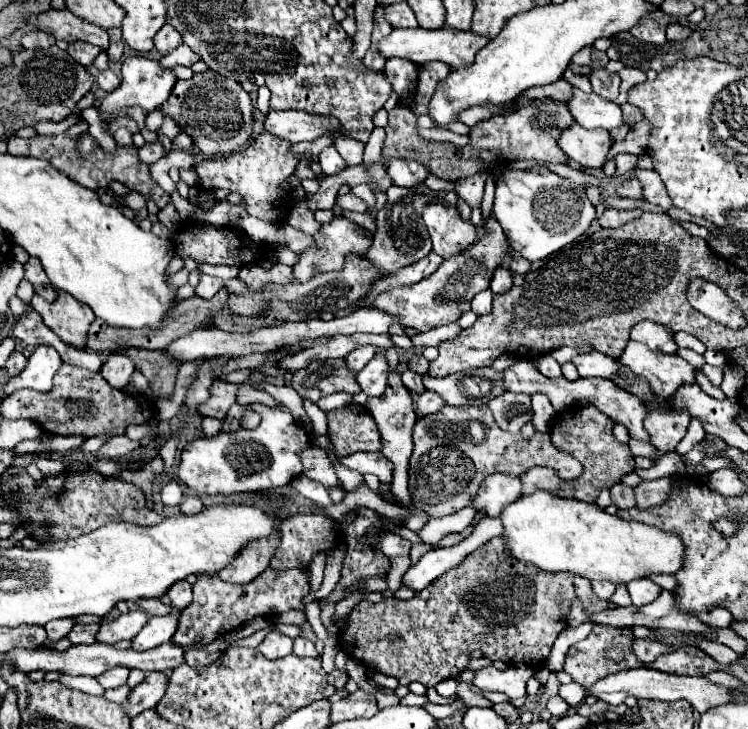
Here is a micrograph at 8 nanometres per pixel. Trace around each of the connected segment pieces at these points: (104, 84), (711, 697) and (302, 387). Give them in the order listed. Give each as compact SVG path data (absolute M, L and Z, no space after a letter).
M105 69L105 71L99 71L97 73L97 85L103 89L103 91L107 91L107 93L111 93L113 89L117 89L119 87L119 77L111 71L111 69Z
M629 669L629 671L619 671L613 675L607 675L603 679L599 679L597 683L593 683L587 689L587 695L593 695L609 705L621 705L627 697L637 697L637 699L659 699L659 701L677 701L677 699L685 699L689 701L699 713L705 713L711 707L719 707L731 701L729 689L721 687L721 685L713 685L703 677L681 677L681 675L671 675L671 673L661 673L655 669Z
M325 359L313 361L307 367L299 369L293 377L291 387L301 395L309 397L317 403L325 395L333 395L339 391L345 393L359 393L361 387L357 383L357 373L347 367L347 359Z

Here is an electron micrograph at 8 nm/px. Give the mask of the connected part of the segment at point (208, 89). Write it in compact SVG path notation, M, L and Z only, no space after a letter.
M211 69L193 75L189 81L177 81L171 97L161 107L163 117L171 117L177 127L193 139L199 155L233 155L241 151L253 139L255 111L249 93L229 77L223 77Z

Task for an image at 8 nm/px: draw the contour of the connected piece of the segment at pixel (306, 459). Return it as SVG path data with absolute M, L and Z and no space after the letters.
M309 447L303 453L303 475L323 483L327 489L341 489L343 483L339 481L335 467L329 455L321 447Z

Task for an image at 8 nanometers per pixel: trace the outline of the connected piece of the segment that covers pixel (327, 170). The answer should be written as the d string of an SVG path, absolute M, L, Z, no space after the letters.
M333 145L325 147L319 153L319 165L321 165L325 175L337 175L341 169L347 167L347 163L343 161L343 157L339 157L339 153L337 153L337 149Z

